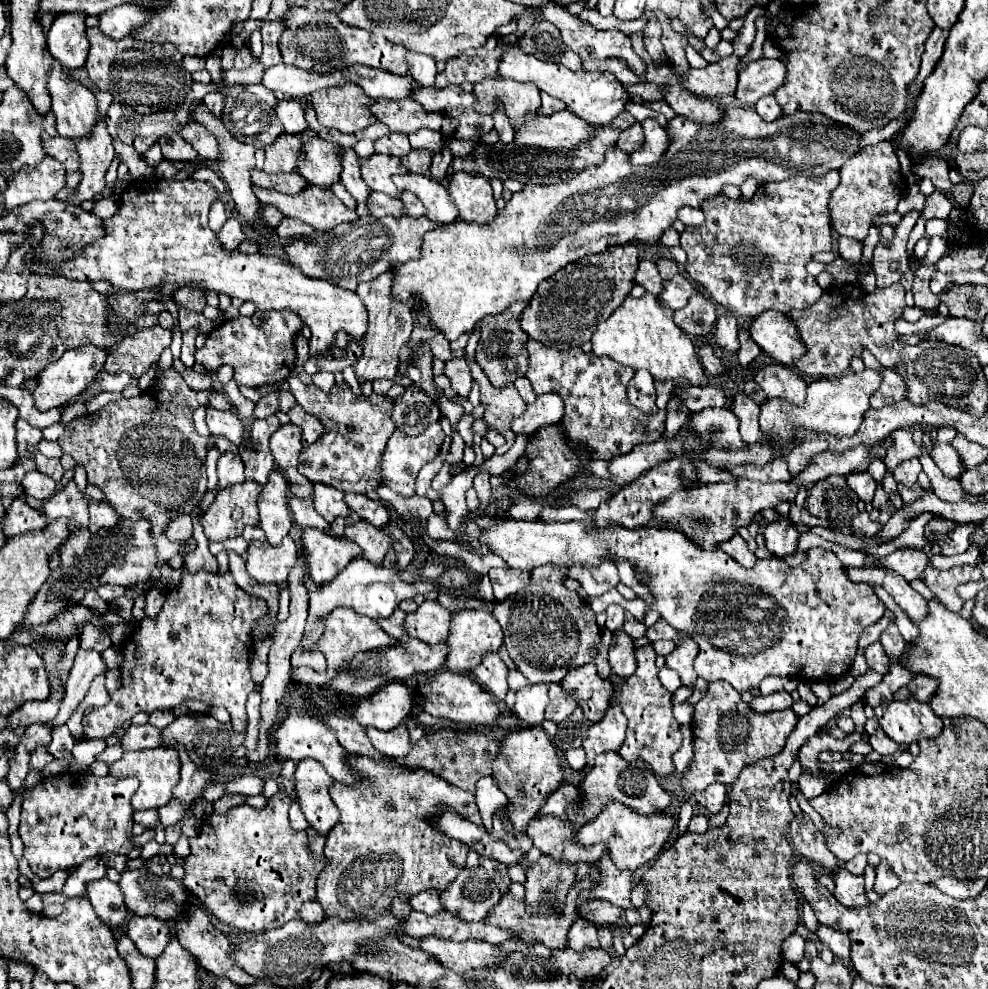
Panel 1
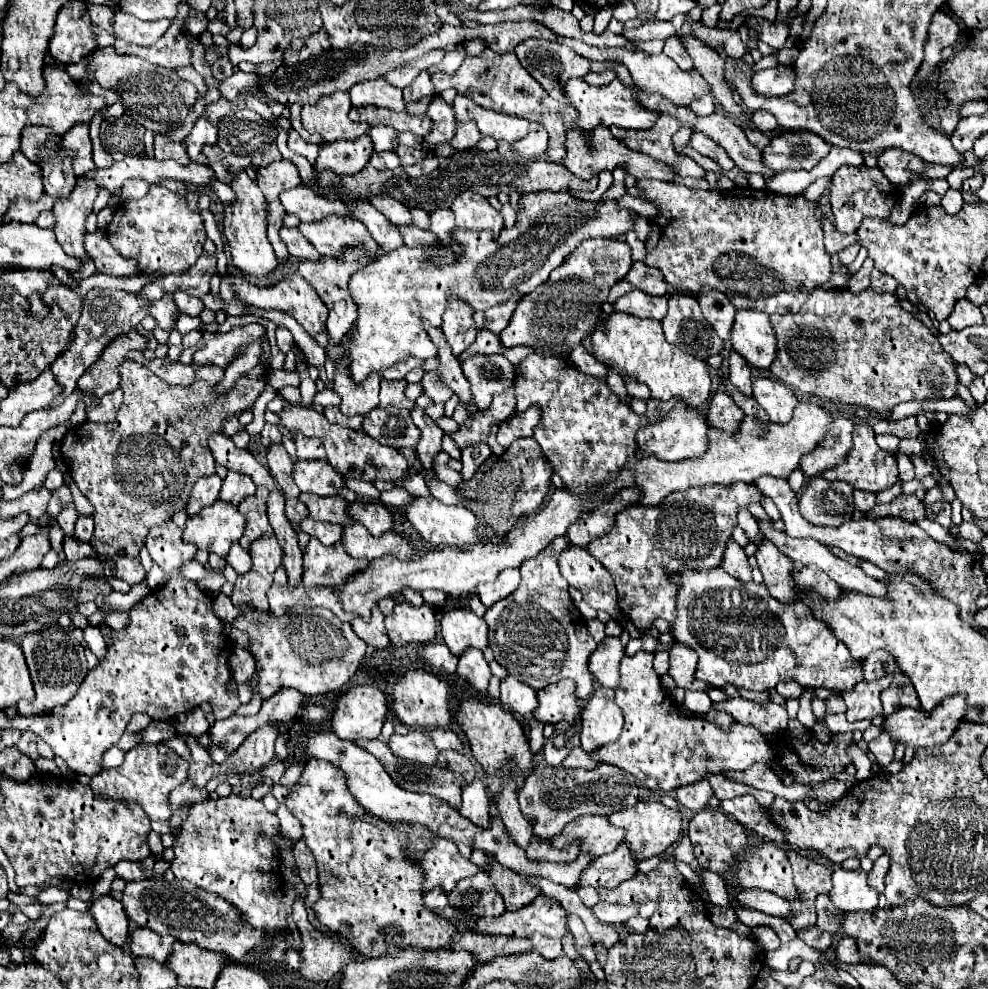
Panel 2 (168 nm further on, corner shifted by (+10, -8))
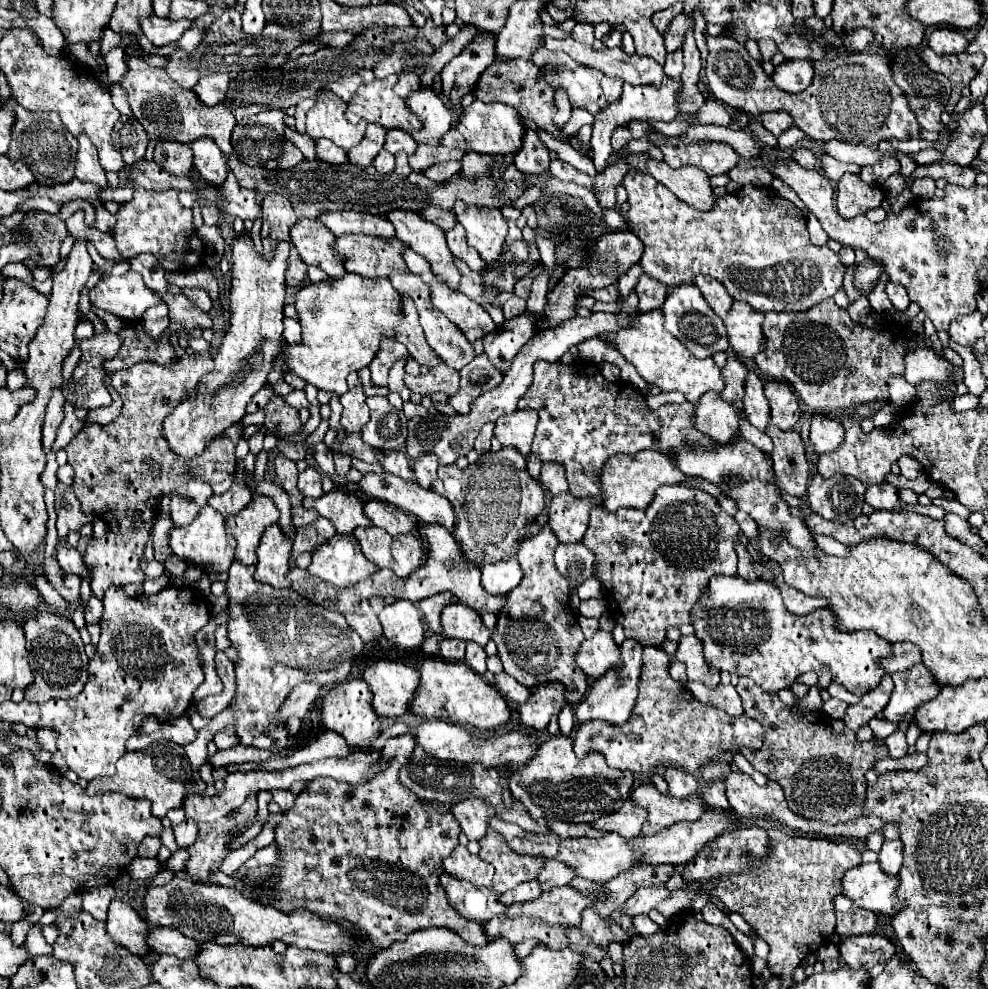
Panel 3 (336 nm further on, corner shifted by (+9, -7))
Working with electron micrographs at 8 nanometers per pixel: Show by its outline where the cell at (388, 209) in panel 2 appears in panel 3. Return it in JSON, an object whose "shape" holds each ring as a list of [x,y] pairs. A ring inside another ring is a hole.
{"shape":[[[397,209],[387,213],[387,219],[395,225],[397,239],[425,257],[431,265],[433,275],[441,279],[451,291],[457,291],[461,273],[453,263],[453,255],[445,243],[443,231],[435,223],[429,223],[419,213],[411,211]]]}

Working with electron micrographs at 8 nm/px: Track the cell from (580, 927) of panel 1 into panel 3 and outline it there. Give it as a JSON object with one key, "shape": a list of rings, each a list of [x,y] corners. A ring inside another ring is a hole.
{"shape":[[[587,907],[587,909],[583,911],[581,929],[583,929],[585,935],[591,937],[601,949],[607,949],[607,945],[609,945],[611,941],[615,941],[615,935],[613,935],[609,923],[611,923],[611,919],[599,915],[593,907]]]}

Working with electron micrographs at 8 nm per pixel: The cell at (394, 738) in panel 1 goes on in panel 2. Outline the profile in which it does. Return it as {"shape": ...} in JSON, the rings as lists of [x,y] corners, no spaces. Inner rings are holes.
{"shape":[[[410,730],[406,736],[392,734],[386,744],[394,756],[414,764],[434,764],[438,758],[438,750],[434,748],[426,730]]]}

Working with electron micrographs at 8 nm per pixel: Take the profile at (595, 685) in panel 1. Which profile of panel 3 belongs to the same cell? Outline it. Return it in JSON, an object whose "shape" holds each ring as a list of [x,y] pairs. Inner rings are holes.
{"shape":[[[557,681],[543,683],[529,689],[529,699],[519,705],[519,715],[527,727],[541,731],[549,725],[549,719],[553,715],[559,715],[565,703],[567,701],[563,699],[561,683]]]}

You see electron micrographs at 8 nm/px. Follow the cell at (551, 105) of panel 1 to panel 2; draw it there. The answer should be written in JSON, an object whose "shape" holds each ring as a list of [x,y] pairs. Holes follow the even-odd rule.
{"shape":[[[532,122],[528,136],[514,142],[514,150],[518,150],[524,156],[542,156],[546,152],[546,144],[548,144],[546,128],[538,122]]]}

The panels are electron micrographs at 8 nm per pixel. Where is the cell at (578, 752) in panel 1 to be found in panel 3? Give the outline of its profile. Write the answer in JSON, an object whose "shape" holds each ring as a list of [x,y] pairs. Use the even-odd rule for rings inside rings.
{"shape":[[[643,647],[637,703],[631,717],[623,725],[607,725],[603,721],[581,723],[575,735],[575,753],[583,757],[587,751],[599,751],[605,755],[609,767],[643,775],[655,771],[663,775],[663,767],[667,765],[697,775],[701,765],[709,761],[729,763],[739,747],[759,749],[763,745],[765,731],[759,721],[745,713],[731,717],[717,707],[703,705],[685,685],[669,675],[669,665],[671,657],[665,651],[659,647]]]}

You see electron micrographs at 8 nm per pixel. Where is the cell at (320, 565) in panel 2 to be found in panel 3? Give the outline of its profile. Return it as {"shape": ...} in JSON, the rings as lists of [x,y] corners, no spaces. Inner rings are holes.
{"shape":[[[337,533],[331,539],[327,539],[327,543],[323,543],[323,547],[317,547],[313,551],[313,561],[307,567],[307,571],[323,581],[333,583],[335,587],[349,587],[349,585],[355,585],[355,583],[367,579],[369,575],[373,575],[377,571],[377,567],[375,567],[375,563],[371,563],[363,557],[359,541],[353,535],[339,535]]]}

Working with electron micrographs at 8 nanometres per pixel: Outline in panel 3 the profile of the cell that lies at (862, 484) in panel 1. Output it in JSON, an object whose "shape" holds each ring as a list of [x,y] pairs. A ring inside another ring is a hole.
{"shape":[[[881,483],[881,485],[871,485],[865,495],[867,503],[873,505],[875,509],[895,509],[899,503],[899,493],[895,487]]]}

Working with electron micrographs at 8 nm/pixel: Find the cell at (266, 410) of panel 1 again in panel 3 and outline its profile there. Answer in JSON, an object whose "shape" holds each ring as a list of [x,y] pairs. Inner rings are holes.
{"shape":[[[293,391],[291,395],[287,395],[287,403],[295,409],[303,409],[303,407],[309,407],[309,401],[307,401],[307,395],[305,391]]]}

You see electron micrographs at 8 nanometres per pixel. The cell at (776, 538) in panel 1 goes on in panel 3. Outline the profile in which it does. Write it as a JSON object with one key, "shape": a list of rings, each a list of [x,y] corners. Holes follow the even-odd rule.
{"shape":[[[769,560],[767,561],[766,566],[768,569],[771,569],[775,575],[773,584],[777,585],[779,588],[785,607],[787,607],[791,613],[805,615],[805,613],[817,611],[817,609],[821,609],[821,607],[829,607],[829,601],[827,601],[827,599],[820,596],[810,597],[789,587],[784,582],[782,570],[776,562]]]}

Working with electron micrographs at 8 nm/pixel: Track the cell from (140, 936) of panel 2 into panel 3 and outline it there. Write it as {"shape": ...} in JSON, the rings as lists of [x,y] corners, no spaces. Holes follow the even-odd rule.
{"shape":[[[171,927],[151,929],[147,943],[159,955],[175,955],[179,959],[195,959],[199,955],[199,943]]]}

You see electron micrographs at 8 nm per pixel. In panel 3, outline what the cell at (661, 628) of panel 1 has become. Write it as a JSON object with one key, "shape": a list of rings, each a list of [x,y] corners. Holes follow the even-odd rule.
{"shape":[[[625,639],[619,649],[621,649],[621,663],[617,665],[617,669],[609,669],[605,675],[595,679],[589,693],[585,695],[583,703],[579,703],[575,707],[575,717],[579,719],[579,723],[589,721],[589,719],[603,719],[607,723],[621,725],[629,719],[635,699],[637,699],[637,681],[639,681],[639,673],[641,673],[643,645],[639,645],[631,639]]]}

